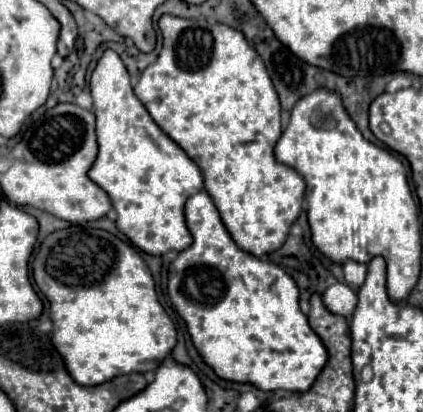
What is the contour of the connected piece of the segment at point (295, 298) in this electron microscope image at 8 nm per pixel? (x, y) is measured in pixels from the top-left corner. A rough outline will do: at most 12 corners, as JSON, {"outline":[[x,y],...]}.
{"outline":[[205,190],[167,290],[223,380],[307,392],[327,350]]}

